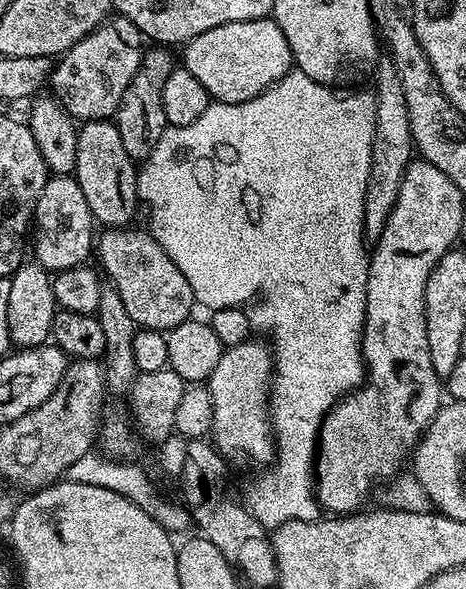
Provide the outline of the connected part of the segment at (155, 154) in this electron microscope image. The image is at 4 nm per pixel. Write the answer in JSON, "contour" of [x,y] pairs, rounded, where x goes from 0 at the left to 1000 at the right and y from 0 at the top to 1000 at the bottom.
{"contour":[[[629,115],[605,134],[597,134],[597,141],[588,141],[571,154],[562,154],[562,161],[554,161],[545,168],[536,168],[528,175],[476,175],[474,171],[448,175],[442,188],[433,188],[433,195],[425,195],[425,202],[416,202],[416,209],[399,209],[397,212],[371,212],[352,221],[352,228],[339,236],[339,243],[322,256],[322,263],[298,282],[292,297],[292,324],[298,340],[318,353],[318,368],[326,374],[322,394],[330,407],[339,413],[339,419],[348,419],[348,426],[356,426],[356,433],[365,433],[365,440],[373,440],[373,453],[382,453],[382,460],[391,460],[391,467],[399,467],[399,480],[408,480],[412,497],[421,503],[423,513],[433,520],[440,518],[446,528],[459,525],[521,525],[528,542],[536,542],[543,560],[552,567],[564,569],[579,581],[584,596],[584,645],[579,649],[579,666],[575,669],[575,706],[584,718],[584,739],[592,750],[592,766],[588,781],[564,798],[560,810],[549,810],[541,817],[541,825],[532,830],[532,844],[528,842],[528,856],[532,866],[545,874],[545,881],[554,881],[554,888],[571,902],[594,898],[605,888],[616,885],[674,885],[689,876],[691,866],[680,852],[674,835],[674,791],[678,788],[678,772],[682,767],[682,750],[687,745],[687,722],[695,715],[695,706],[712,696],[712,689],[734,676],[747,672],[760,660],[770,660],[785,645],[785,628],[781,625],[781,598],[773,593],[773,577],[781,572],[781,543],[785,542],[785,487],[790,486],[790,447],[794,441],[794,423],[785,414],[781,401],[781,353],[785,351],[785,311],[794,304],[794,270],[798,268],[798,244],[803,243],[803,209],[807,207],[807,166],[796,156],[790,158],[755,158],[764,154],[723,154],[719,149],[682,141],[674,134],[665,134],[665,127],[657,127],[646,117]]]}

